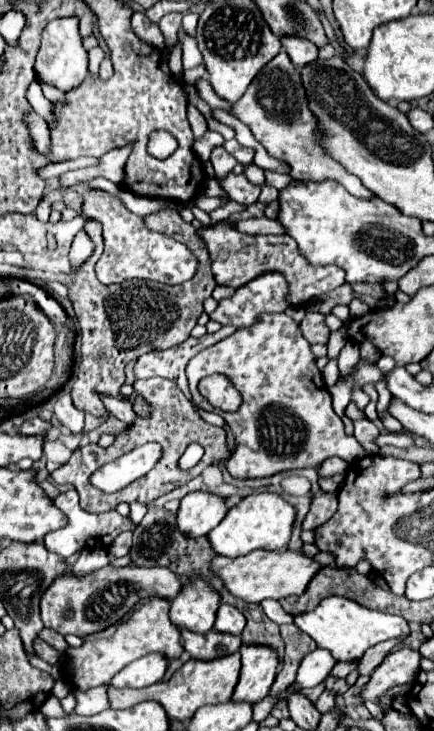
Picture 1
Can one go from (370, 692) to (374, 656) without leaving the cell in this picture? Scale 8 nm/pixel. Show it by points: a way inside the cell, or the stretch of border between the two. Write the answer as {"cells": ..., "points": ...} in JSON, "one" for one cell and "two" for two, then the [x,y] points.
{"cells":"two","points":[[371,677],[374,670],[382,664],[384,658],[390,652],[393,652],[393,649],[400,647]]}

